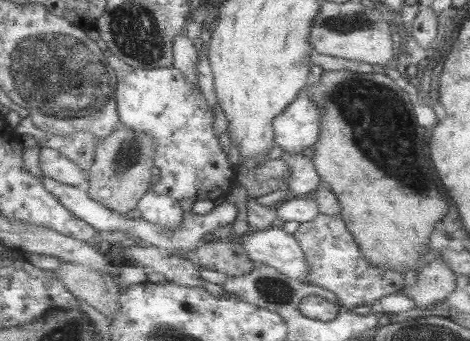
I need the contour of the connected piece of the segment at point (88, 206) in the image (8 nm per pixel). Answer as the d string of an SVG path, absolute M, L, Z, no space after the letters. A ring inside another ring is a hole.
M42 173L42 179L44 179L44 185L48 187L48 191L50 191L52 195L56 195L62 205L66 205L78 219L88 221L88 223L90 223L94 229L98 229L100 233L110 233L110 231L126 233L126 235L128 235L128 241L132 241L132 243L142 243L142 245L148 245L148 247L166 249L168 255L188 257L188 253L198 251L198 247L202 245L204 235L214 233L214 231L220 229L220 227L232 227L234 221L238 219L238 209L236 209L236 205L232 205L232 203L226 201L226 203L222 203L220 207L216 207L212 213L206 213L206 215L196 215L194 211L186 213L182 225L172 231L172 229L160 227L160 225L156 225L156 223L150 223L150 221L146 221L146 219L142 219L142 217L140 217L140 219L128 219L128 217L124 217L124 215L120 215L120 213L108 209L104 203L92 199L90 193L88 193L88 189L58 183L58 181L54 181L52 177L46 177L44 173Z

